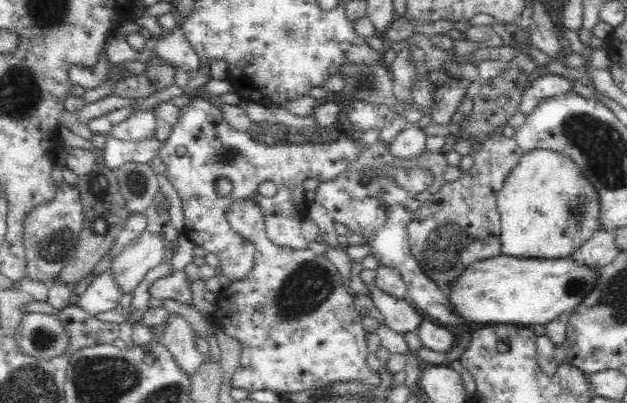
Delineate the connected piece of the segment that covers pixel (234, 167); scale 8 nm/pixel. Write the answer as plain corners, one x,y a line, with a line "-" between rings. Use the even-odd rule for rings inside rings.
194,94
190,96
189,102
180,109
179,121
172,127
169,139
160,147
158,156
151,162
155,173
159,173
169,179
179,197
183,200
183,215
185,215
183,233
196,246
202,246
207,253
213,252
219,258
219,268
223,276
229,281
242,280
254,266
255,245
236,233
227,222
224,211
232,200
251,197
256,198
261,211
265,215
265,228
268,239
280,247
291,247
293,249
307,248
308,241
301,231
301,222
310,213
307,203
303,182
307,179
318,179
329,181
344,172
349,166
354,167
361,154
359,138
361,135
343,128
340,129
337,138
323,143
304,142
302,144
290,142
254,142
246,131
238,132
228,126
223,119
223,113
219,106
212,105
206,98
202,99
-
221,178
229,179
233,185
232,192
222,197
216,190
215,185
-
271,181
277,187
275,197
262,198
259,186
264,182

